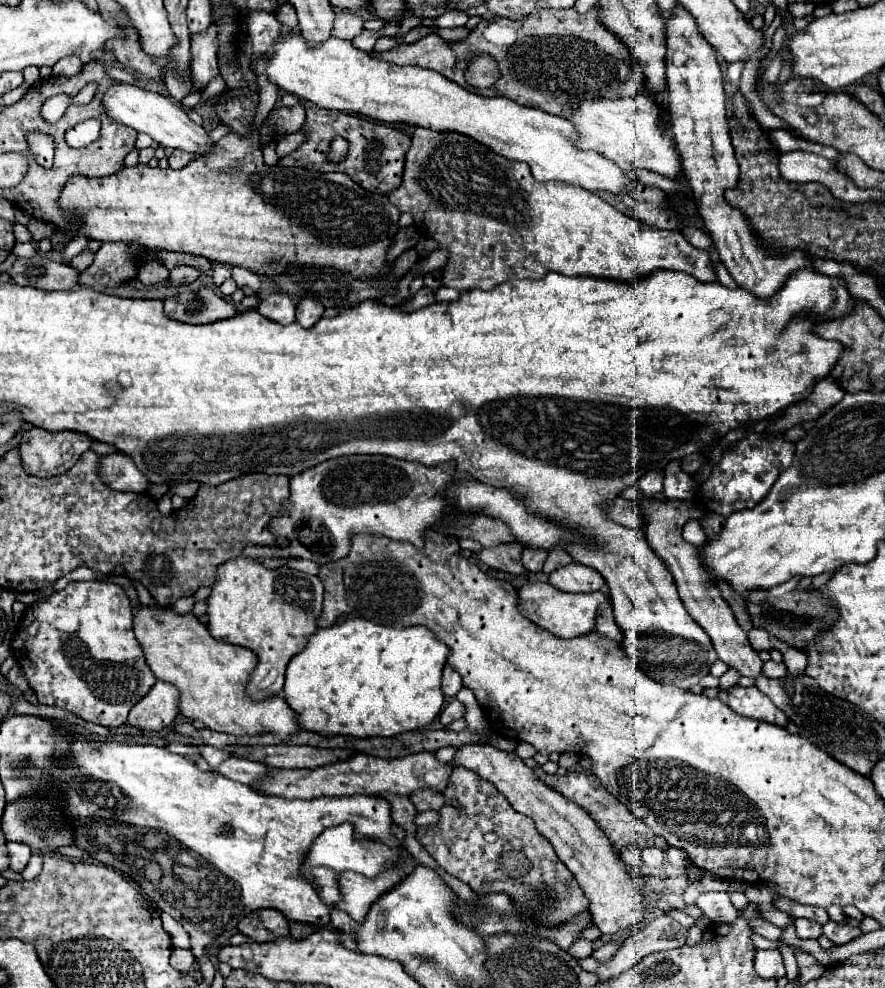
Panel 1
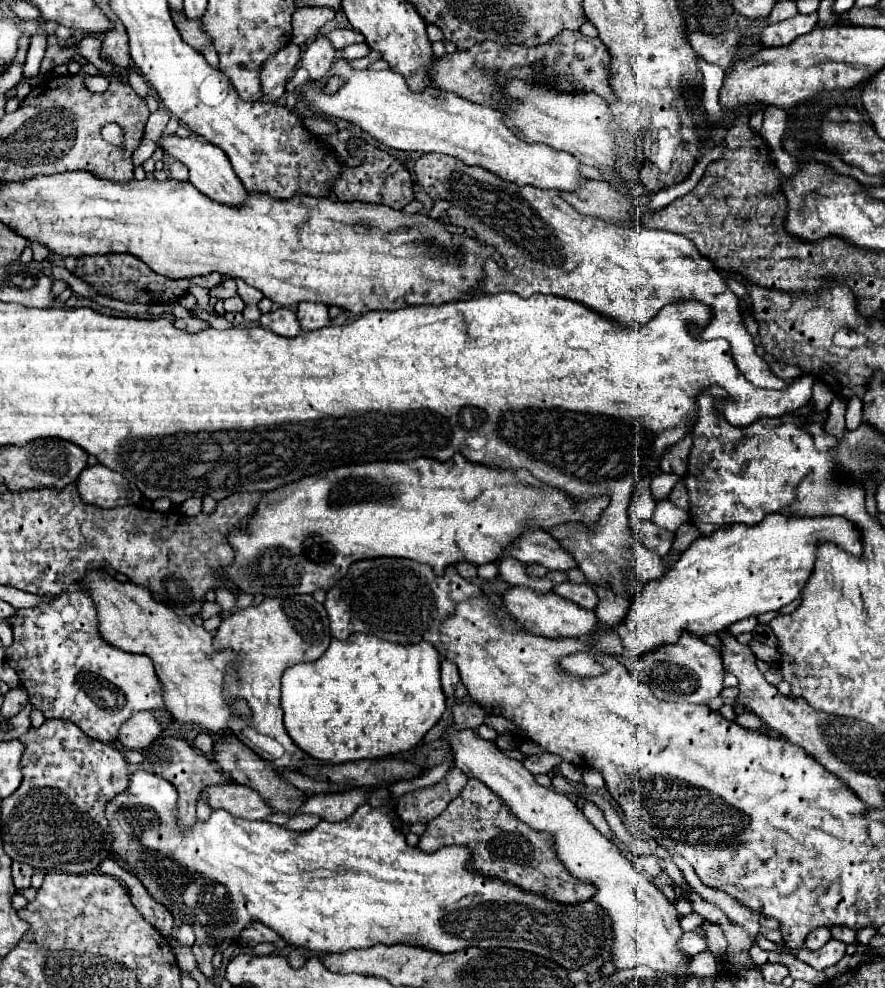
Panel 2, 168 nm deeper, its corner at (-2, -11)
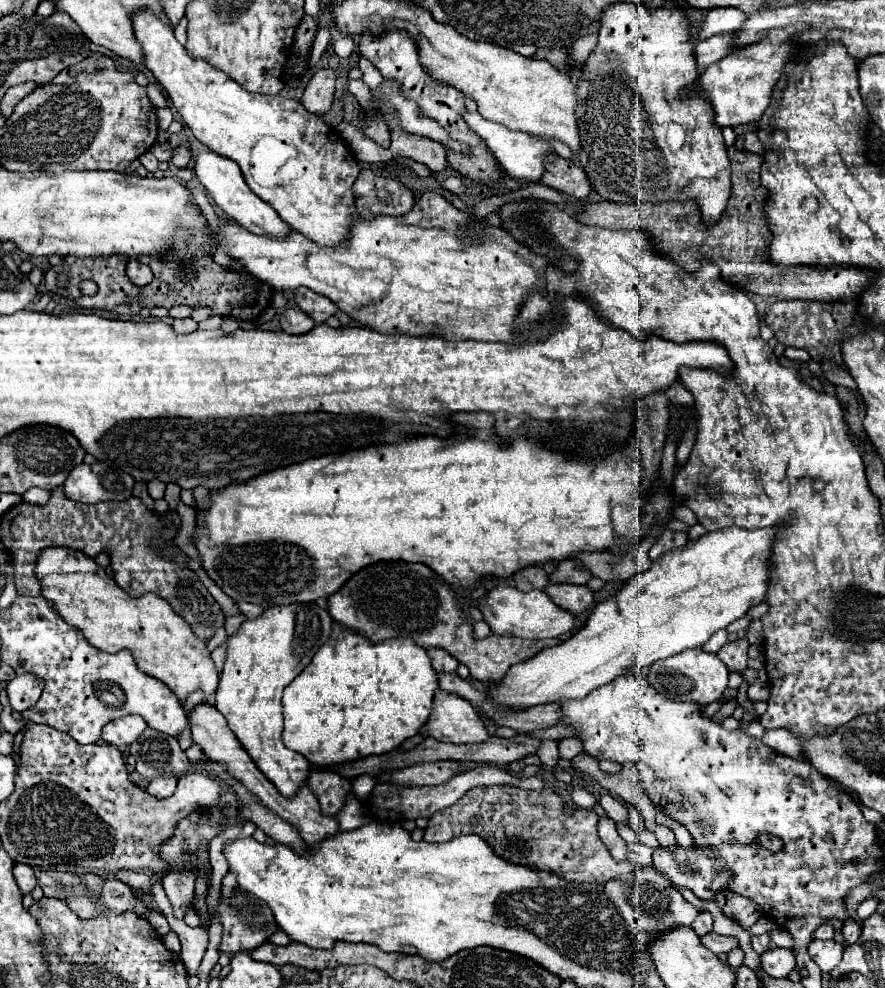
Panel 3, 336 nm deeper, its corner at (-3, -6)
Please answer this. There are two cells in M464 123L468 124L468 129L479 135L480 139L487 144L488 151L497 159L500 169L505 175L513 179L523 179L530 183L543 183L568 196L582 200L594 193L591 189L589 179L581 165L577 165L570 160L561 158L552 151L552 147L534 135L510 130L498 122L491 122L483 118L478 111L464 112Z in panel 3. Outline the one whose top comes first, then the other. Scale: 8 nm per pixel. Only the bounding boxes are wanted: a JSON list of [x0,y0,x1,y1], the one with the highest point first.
[[463,111,552,183],[540,151,594,200]]

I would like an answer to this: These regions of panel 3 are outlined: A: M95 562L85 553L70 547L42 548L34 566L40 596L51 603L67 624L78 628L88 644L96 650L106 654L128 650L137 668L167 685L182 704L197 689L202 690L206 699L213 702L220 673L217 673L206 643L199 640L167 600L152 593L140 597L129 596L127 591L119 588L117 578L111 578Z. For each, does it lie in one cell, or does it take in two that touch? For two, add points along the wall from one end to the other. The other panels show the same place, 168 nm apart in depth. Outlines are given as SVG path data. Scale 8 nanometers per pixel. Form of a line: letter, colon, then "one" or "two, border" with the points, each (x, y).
A: one

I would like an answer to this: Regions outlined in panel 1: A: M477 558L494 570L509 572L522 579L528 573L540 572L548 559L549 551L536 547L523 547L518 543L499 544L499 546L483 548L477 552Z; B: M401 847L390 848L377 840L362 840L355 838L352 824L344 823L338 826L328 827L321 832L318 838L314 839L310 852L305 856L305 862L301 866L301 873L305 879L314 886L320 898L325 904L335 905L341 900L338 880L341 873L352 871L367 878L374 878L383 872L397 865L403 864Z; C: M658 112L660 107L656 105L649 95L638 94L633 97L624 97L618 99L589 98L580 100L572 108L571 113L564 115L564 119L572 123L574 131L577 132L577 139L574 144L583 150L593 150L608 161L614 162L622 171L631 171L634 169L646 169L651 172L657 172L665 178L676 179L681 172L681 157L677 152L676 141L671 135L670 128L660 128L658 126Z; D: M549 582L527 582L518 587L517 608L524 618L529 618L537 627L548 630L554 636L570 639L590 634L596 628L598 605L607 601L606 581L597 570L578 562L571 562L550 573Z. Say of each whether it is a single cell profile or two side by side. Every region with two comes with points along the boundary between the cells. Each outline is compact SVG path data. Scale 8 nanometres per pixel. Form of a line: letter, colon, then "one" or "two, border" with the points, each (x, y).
A: two, border (523, 547), (521, 562), (528, 572)
B: one
C: one
D: two, border (548, 583), (558, 589), (569, 592), (597, 590), (607, 592)

